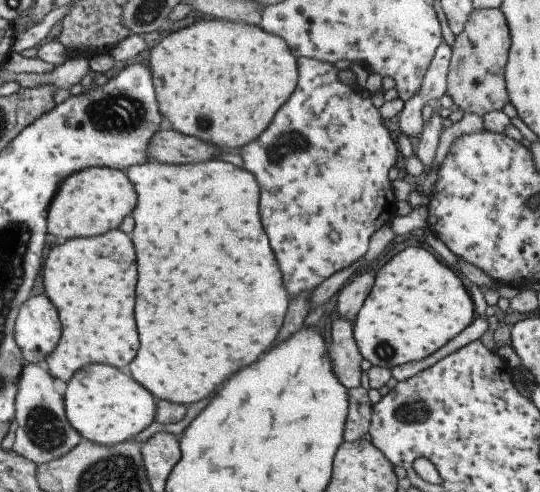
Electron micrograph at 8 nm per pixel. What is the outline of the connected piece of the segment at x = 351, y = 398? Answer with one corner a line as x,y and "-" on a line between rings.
362,387
347,389
348,411
342,438
345,442
363,439
368,432
372,404

